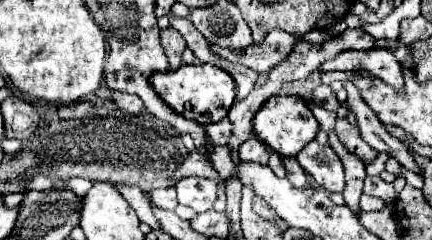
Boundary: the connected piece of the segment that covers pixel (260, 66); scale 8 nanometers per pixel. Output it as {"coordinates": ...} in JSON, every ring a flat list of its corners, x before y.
{"coordinates":[[273,29,267,33,265,41,261,45,253,43,245,49,225,49,225,47,217,47,211,45,211,51,217,53,223,59,229,59,231,63,241,63,257,73,269,73,275,65,279,65,281,61,285,61,289,57,289,53,293,51,293,47,301,41,307,41,311,45,321,45,325,43,327,35,323,31,309,31,305,35,289,35,287,31,281,29]]}

